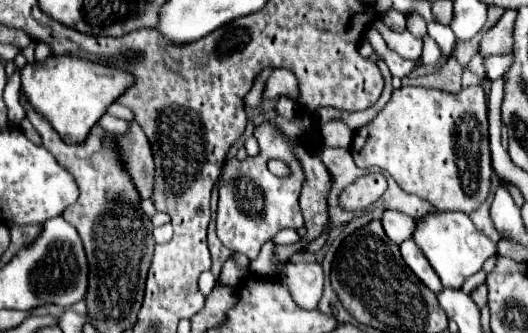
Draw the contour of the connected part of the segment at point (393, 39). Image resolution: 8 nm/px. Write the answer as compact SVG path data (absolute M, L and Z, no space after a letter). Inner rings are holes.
M376 19L376 21L372 23L372 27L380 31L380 35L384 37L384 41L388 43L388 47L390 47L392 51L396 51L400 57L410 59L410 61L416 61L416 59L420 57L420 53L422 53L422 43L424 43L422 37L412 35L408 29L402 31L402 33L394 33L394 31L390 31L386 25L382 25L380 19Z

